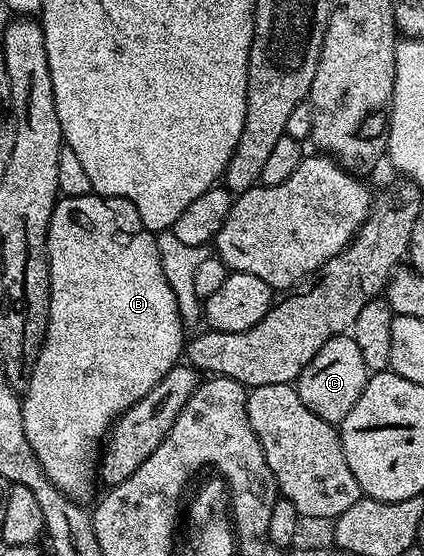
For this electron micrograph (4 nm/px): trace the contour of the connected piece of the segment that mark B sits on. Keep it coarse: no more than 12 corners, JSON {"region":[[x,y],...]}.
{"region":[[98,194],[47,227],[21,396],[76,502],[101,441],[185,352],[155,236]]}

